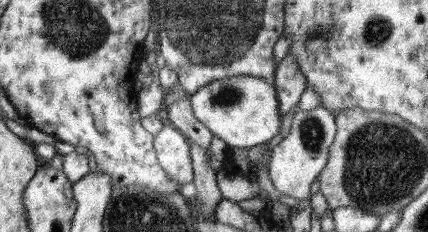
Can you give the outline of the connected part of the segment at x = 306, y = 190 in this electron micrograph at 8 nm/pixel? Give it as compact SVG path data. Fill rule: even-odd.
M316 107L310 111L296 111L292 115L288 135L270 151L268 177L274 189L280 195L288 195L298 201L310 199L316 187L316 177L320 175L320 171L328 161L328 147L332 145L334 139L336 139L334 115L324 111L322 107Z

